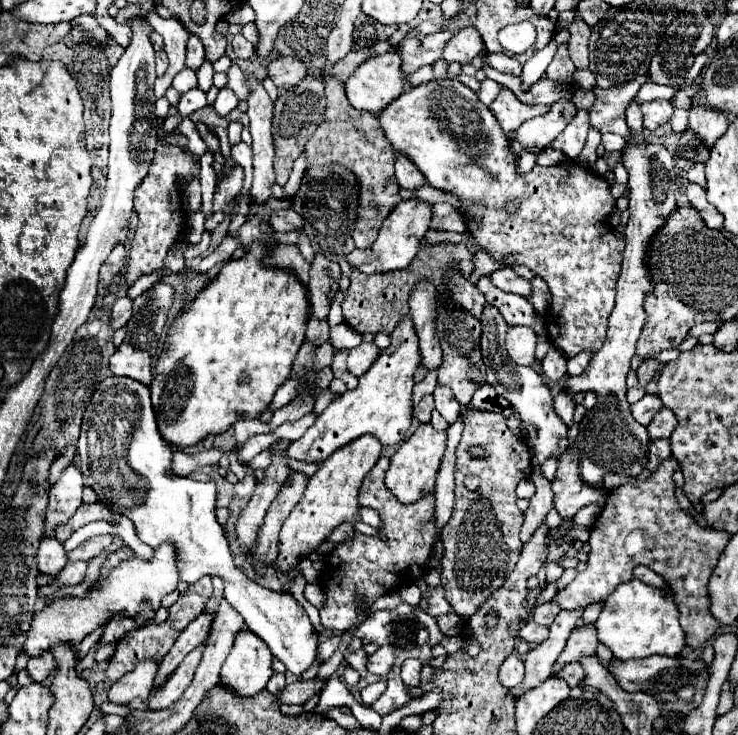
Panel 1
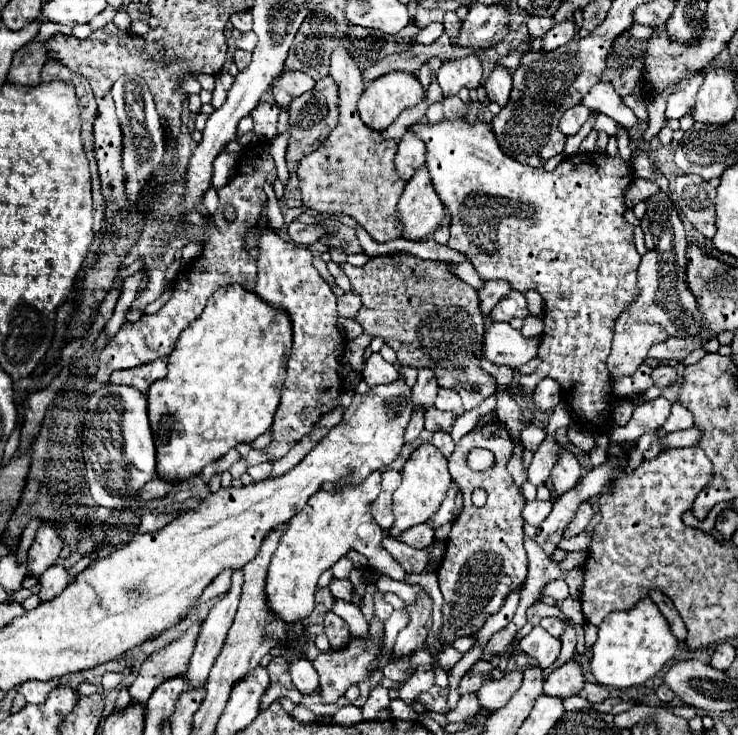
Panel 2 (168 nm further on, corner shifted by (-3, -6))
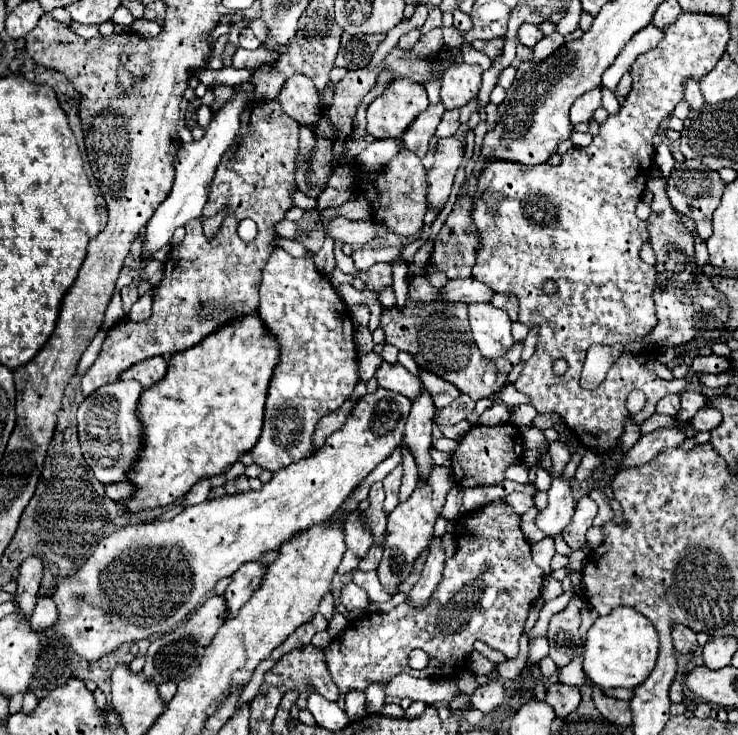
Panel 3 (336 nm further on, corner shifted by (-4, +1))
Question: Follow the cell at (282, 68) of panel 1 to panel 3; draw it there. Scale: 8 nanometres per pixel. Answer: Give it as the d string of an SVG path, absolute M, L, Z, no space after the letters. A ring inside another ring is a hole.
M293 74L283 84L279 100L283 110L303 126L313 130L319 124L323 110L319 106L319 92L311 78L303 74Z

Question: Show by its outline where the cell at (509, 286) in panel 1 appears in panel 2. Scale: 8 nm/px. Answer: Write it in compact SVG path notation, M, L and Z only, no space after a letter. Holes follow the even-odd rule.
M486 281L486 285L482 289L478 289L478 297L480 297L480 307L482 313L488 315L492 311L492 307L510 293L510 285L506 285L506 281Z

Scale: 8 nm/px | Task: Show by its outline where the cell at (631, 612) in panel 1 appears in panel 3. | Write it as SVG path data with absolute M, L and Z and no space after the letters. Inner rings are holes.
M615 608L609 616L601 616L585 636L583 672L599 688L627 688L633 690L651 674L659 650L655 626L631 608Z

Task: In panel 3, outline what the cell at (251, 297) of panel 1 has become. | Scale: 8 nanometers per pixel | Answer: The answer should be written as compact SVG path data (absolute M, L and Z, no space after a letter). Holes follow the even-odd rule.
M257 314L239 318L207 336L201 344L171 356L167 376L159 384L143 390L137 404L137 416L143 428L143 450L135 460L135 468L127 472L127 482L135 486L135 494L125 500L125 512L139 514L157 506L165 508L183 498L195 482L227 472L249 452L263 428L267 388L277 362L279 346Z

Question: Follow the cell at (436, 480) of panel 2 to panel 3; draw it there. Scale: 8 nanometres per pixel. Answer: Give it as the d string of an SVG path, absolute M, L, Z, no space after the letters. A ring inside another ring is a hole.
M435 466L431 476L427 480L419 480L415 492L405 504L399 504L391 514L387 522L387 538L385 538L385 550L383 558L377 566L377 576L381 580L381 586L385 592L395 594L399 584L405 582L405 578L411 574L415 560L421 556L421 552L431 544L433 538L433 526L435 520L441 514L441 508L445 504L445 496L449 488L455 484L455 478L451 474L451 468L447 466Z

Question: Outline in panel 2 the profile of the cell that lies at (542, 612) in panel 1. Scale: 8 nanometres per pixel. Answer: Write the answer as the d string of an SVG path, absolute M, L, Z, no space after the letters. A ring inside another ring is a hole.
M544 617L544 619L540 621L540 625L542 625L552 637L558 637L558 639L560 639L560 635L562 635L562 631L564 631L564 625L562 625L562 621L560 621L558 617Z

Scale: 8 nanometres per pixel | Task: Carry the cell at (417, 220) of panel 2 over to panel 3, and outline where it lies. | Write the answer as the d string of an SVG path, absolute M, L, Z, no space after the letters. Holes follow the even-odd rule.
M457 136L441 138L437 144L435 166L427 172L427 182L429 182L427 200L431 202L431 210L425 214L425 230L429 230L437 212L445 206L449 198L455 172L461 166L463 152L465 152L465 144Z

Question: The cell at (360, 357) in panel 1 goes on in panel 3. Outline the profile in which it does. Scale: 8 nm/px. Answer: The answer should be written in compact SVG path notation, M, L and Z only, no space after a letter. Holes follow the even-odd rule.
M383 362L381 368L375 372L375 378L379 380L379 386L391 392L399 392L407 396L411 402L419 396L421 380L407 372L401 364L387 364Z

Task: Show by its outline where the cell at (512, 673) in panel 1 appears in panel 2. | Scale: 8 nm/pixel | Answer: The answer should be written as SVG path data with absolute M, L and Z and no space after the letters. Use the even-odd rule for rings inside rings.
M510 671L500 681L488 681L488 683L484 683L480 687L480 691L476 693L478 701L488 711L498 711L520 689L520 683L522 683L522 671Z

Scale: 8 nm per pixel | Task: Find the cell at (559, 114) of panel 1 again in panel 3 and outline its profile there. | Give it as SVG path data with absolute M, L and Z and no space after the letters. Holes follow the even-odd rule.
M595 88L587 94L583 94L581 98L575 100L575 104L571 106L571 124L579 124L579 122L589 122L593 112L601 106L601 90Z

